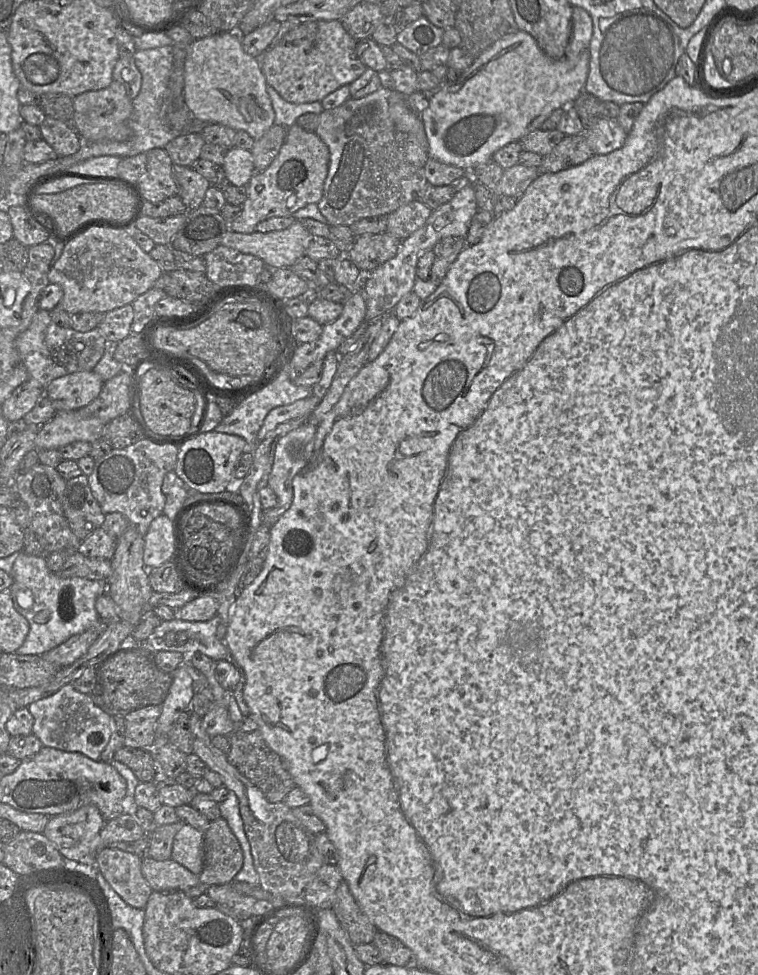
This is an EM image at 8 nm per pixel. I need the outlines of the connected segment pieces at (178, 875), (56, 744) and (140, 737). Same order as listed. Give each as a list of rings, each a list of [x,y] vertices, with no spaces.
[[[141,857],[143,877],[153,891],[170,892],[185,891],[201,884],[199,876],[172,859],[157,861],[149,857]]]
[[[71,683],[30,704],[28,709],[34,717],[32,734],[43,746],[79,752],[94,761],[100,761],[101,753],[114,732],[114,717],[98,706],[90,696],[76,690]]]
[[[148,705],[126,714],[124,746],[152,750],[155,746],[155,726],[160,714],[160,705]]]

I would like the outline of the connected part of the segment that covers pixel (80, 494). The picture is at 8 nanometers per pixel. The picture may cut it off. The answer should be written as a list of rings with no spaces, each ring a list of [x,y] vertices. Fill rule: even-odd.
[[[84,474],[66,481],[62,510],[70,529],[80,541],[102,527],[106,516],[91,491],[88,476]]]

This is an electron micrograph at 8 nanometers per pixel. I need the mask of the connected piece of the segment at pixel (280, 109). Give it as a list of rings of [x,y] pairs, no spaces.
[[[268,83],[266,91],[271,99],[275,112],[274,124],[276,125],[288,128],[295,124],[297,119],[303,114],[314,113],[320,115],[324,111],[321,101],[302,104],[287,102]]]

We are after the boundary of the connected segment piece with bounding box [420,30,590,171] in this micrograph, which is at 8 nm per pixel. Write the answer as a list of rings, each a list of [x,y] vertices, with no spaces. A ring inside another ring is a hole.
[[[519,30],[498,40],[481,53],[456,82],[443,83],[434,90],[437,92],[430,97],[428,108],[420,115],[428,140],[429,157],[466,171],[492,161],[496,151],[541,129],[554,110],[572,105],[584,91],[589,65],[588,51],[576,57],[550,58],[535,38],[525,31]]]

